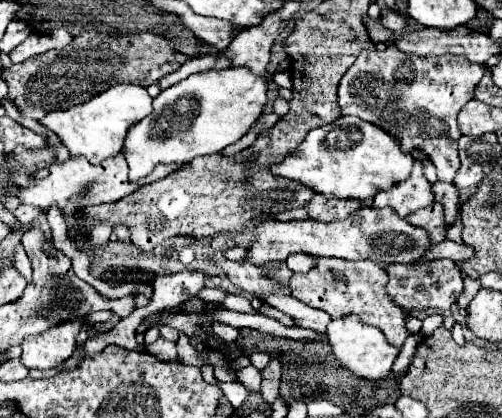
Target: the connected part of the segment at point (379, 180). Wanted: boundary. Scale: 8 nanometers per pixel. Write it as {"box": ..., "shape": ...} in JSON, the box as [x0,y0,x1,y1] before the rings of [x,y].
{"box":[273,117,415,199],"shape":[[[341,117],[329,125],[309,131],[305,141],[283,163],[273,167],[279,177],[305,183],[323,195],[341,199],[373,199],[377,191],[389,189],[411,173],[415,157],[401,149],[395,135],[357,117]]]}

